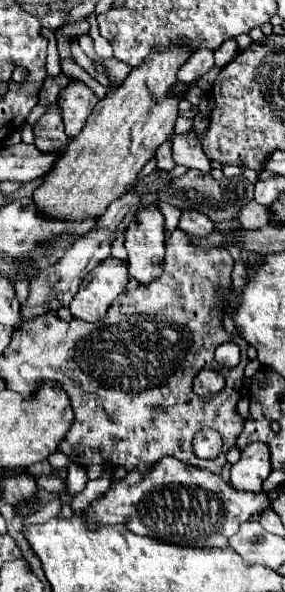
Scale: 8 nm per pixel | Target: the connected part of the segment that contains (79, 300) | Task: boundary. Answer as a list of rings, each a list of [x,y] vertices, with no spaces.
[[[108,257],[106,261],[96,265],[96,269],[86,277],[86,281],[82,281],[68,309],[76,319],[88,323],[102,321],[110,307],[110,301],[114,301],[122,293],[126,283],[128,283],[126,263]]]

